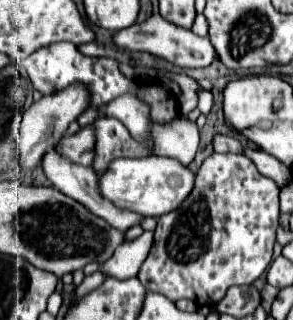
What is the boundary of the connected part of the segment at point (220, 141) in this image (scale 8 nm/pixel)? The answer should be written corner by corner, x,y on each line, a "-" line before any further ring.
215,134
213,136
213,152
233,152
233,154
241,154
241,140
233,138
233,136
225,136
225,134

